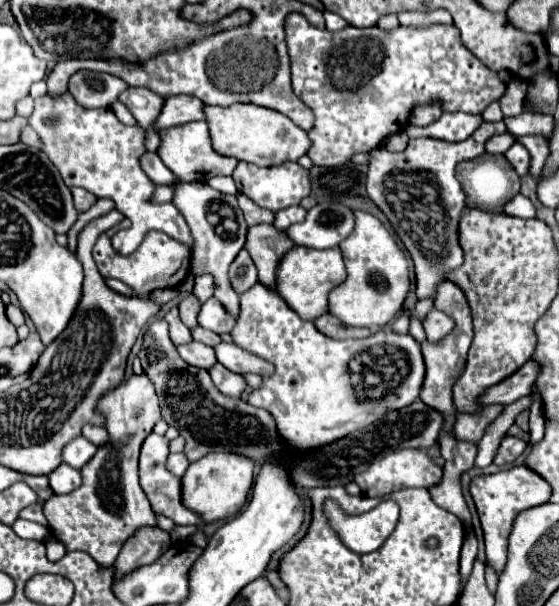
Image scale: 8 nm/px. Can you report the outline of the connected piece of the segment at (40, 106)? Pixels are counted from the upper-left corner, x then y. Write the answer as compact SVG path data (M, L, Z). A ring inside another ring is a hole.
M70 94L60 96L42 96L34 100L34 112L28 118L28 124L36 130L42 142L42 150L60 170L68 186L82 186L98 198L110 198L116 202L116 208L130 218L132 228L120 230L112 238L112 246L118 254L132 254L142 242L148 230L166 232L170 238L194 248L194 238L184 216L174 208L174 204L152 204L150 196L154 192L154 182L144 174L138 164L138 158L144 154L144 130L138 126L124 126L118 122L110 108L86 110L78 108ZM54 116L58 122L46 126L44 118Z

